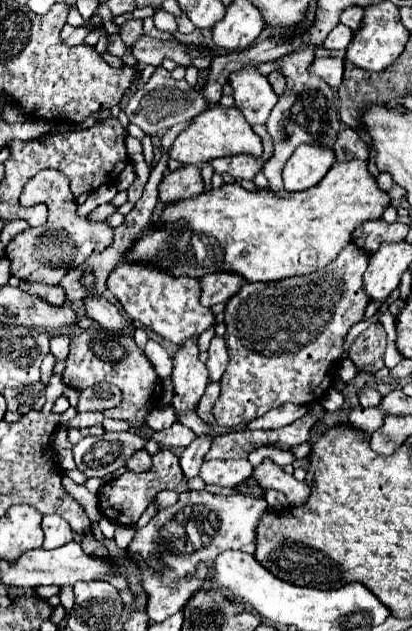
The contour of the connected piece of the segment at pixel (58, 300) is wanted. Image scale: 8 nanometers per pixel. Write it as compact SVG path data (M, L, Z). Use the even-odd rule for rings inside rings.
M22 281L20 289L30 293L30 295L40 297L42 301L46 301L46 303L50 303L54 307L60 307L64 303L64 293L60 293L60 287L56 287L56 285L40 285L40 283Z

